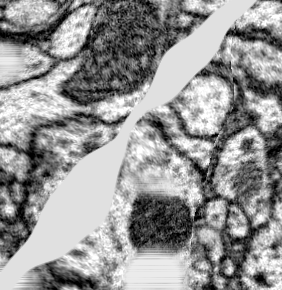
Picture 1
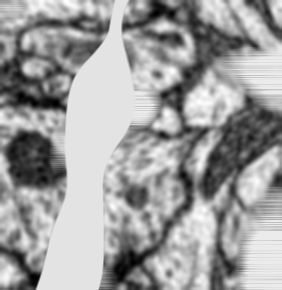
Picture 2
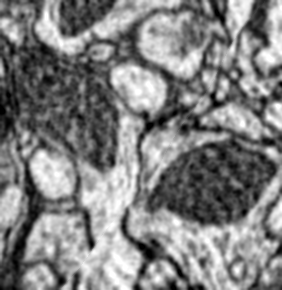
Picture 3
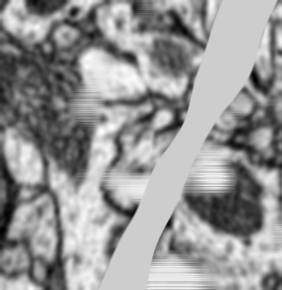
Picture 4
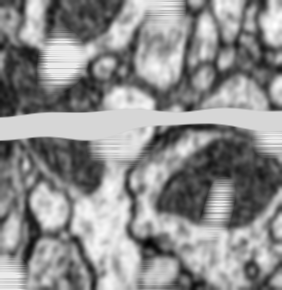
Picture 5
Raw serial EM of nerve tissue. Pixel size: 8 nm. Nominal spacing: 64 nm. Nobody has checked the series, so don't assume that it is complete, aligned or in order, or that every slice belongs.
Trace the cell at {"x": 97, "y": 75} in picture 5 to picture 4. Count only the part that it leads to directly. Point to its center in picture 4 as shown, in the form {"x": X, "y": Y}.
{"x": 64, "y": 37}

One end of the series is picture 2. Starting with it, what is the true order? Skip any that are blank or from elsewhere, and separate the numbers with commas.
2, 1, 4, 3, 5

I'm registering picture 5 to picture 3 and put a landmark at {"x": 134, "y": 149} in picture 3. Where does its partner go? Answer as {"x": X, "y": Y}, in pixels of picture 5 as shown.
{"x": 124, "y": 187}

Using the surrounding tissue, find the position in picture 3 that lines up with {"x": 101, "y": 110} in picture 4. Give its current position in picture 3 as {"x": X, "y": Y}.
{"x": 126, "y": 110}

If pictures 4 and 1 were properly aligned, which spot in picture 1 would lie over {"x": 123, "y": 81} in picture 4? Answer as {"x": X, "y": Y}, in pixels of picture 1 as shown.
{"x": 201, "y": 122}

